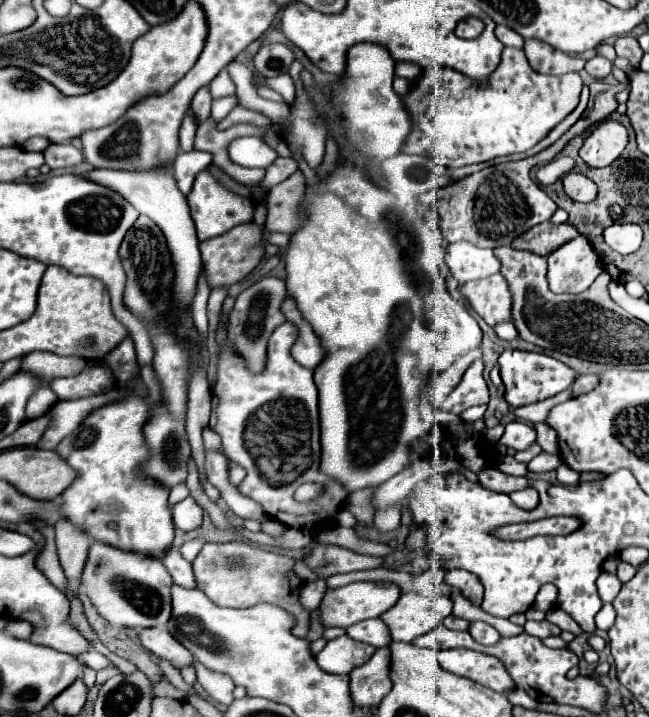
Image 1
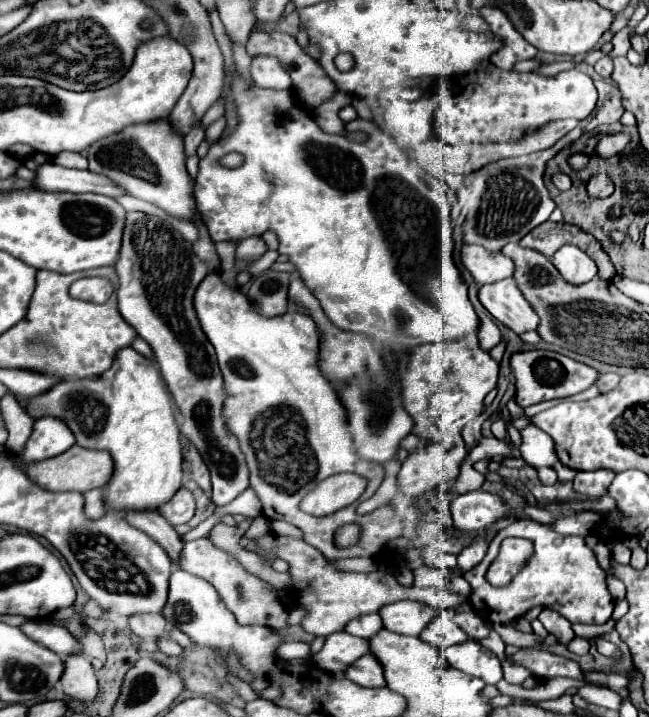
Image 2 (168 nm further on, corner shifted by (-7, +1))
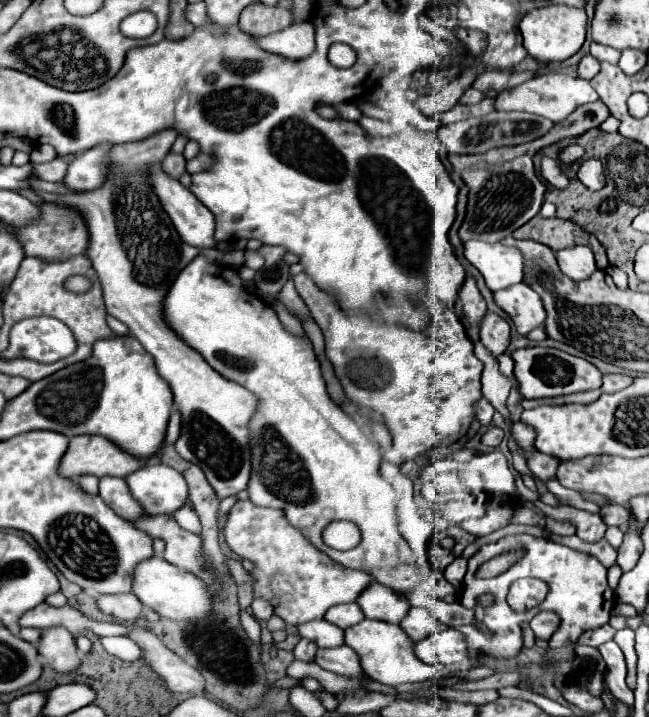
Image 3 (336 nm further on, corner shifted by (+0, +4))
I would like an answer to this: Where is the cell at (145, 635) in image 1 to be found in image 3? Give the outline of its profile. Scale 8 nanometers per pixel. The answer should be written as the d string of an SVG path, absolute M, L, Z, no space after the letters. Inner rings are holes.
M113 594L113 596L99 596L97 606L101 612L115 616L121 622L133 624L141 616L143 604L133 594Z

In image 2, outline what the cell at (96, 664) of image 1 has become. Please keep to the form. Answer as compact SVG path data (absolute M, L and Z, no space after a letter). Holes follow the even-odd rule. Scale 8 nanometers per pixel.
M28 621L28 623L20 625L20 629L24 631L24 635L32 637L40 645L46 645L48 649L52 649L58 655L68 657L68 655L80 655L82 653L82 645L60 625Z

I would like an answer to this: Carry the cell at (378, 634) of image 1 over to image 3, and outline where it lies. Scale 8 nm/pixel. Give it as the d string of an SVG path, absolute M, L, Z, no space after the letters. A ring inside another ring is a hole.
M353 602L353 604L337 604L337 606L329 608L329 612L325 612L325 620L339 626L339 628L343 628L343 630L357 624L357 622L361 622L363 618L365 616L363 616L357 602Z

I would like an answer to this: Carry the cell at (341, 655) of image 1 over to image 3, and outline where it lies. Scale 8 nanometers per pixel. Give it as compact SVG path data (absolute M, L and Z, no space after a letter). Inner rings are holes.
M311 620L307 624L299 624L297 630L303 638L309 638L319 648L333 648L343 644L343 630L335 624L329 624L327 620Z

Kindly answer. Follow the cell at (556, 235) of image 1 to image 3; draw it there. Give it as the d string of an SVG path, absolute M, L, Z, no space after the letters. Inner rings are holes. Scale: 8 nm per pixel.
M535 216L533 220L529 220L527 224L523 224L521 228L517 228L513 232L515 238L521 240L535 240L541 244L547 244L553 250L561 250L561 248L571 248L577 244L587 244L597 260L597 268L605 270L609 266L605 248L599 244L599 240L585 232L581 226L567 222L567 220L559 220L559 218L543 218L543 216Z

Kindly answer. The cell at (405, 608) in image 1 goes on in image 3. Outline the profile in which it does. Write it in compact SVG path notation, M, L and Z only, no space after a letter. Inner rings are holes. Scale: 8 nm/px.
M377 582L365 588L365 592L357 598L357 604L361 606L367 618L391 624L399 624L409 610L409 600L403 594L397 594L395 590L385 588L383 584Z

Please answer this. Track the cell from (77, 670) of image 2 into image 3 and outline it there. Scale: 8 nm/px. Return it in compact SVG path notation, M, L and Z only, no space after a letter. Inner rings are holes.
M61 626L41 632L37 652L39 660L55 672L73 672L81 662L73 636Z

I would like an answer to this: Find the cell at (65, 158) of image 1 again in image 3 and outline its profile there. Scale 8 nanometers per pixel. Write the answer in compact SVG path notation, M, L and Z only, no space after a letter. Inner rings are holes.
M55 158L47 164L31 162L31 168L33 168L33 174L45 182L61 182L67 172L67 162L63 162L61 158Z

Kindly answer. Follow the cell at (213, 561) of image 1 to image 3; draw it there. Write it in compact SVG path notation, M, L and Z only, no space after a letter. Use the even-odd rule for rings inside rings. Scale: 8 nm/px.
M139 516L135 528L147 532L151 538L161 538L165 542L165 560L201 576L203 572L203 550L201 538L193 532L183 530L173 516Z

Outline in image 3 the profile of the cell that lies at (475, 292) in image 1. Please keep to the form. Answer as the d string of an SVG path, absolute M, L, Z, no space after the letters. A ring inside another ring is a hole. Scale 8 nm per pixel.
M515 284L513 288L505 288L495 292L495 302L503 308L521 336L545 324L545 308L537 292L533 292L527 284Z

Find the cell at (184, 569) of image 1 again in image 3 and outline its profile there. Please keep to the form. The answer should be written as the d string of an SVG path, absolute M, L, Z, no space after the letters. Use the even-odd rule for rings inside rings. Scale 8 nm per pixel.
M103 476L99 480L99 496L105 500L105 504L119 514L125 520L135 520L137 516L143 516L143 508L137 504L137 500L131 496L127 482L123 478L115 476Z

